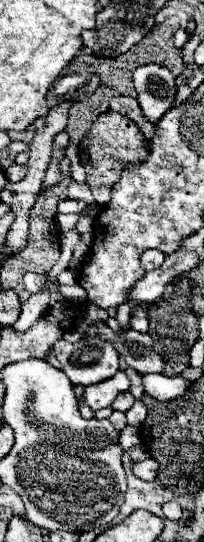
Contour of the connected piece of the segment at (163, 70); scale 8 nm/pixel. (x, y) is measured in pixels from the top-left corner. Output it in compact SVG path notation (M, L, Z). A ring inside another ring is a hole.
M146 64L136 68L132 80L144 116L152 124L156 124L174 104L176 98L174 74L166 66Z

